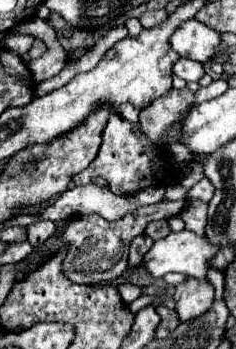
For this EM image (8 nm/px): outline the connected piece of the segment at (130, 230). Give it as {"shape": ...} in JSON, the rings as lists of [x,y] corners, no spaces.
{"shape":[[[184,200],[178,202],[158,202],[152,206],[142,206],[134,210],[132,214],[126,214],[122,220],[108,222],[100,214],[90,214],[90,216],[80,216],[74,218],[66,224],[64,228],[64,238],[60,244],[54,244],[48,254],[54,254],[58,248],[64,244],[70,244],[70,252],[64,260],[64,272],[70,280],[78,284],[106,284],[114,278],[118,278],[128,264],[128,246],[130,240],[138,234],[144,234],[144,228],[148,222],[162,220],[162,218],[172,218],[184,208]]]}

